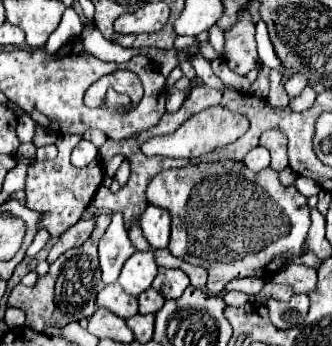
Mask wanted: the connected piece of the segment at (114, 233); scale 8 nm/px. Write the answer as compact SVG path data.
M120 211L112 213L112 223L106 229L106 233L98 241L98 253L100 253L100 269L102 269L102 281L114 283L118 281L120 269L124 261L134 253L134 245L128 239L128 231L124 227L124 217Z

